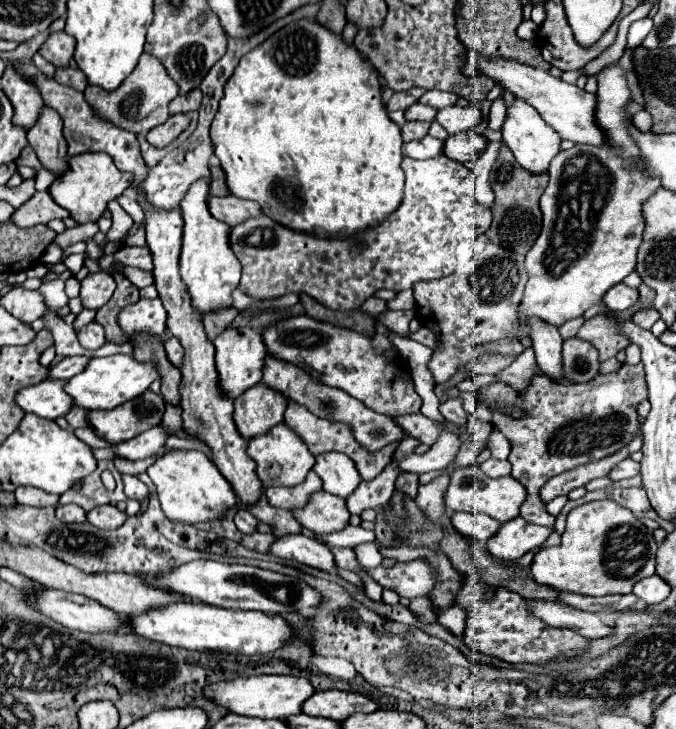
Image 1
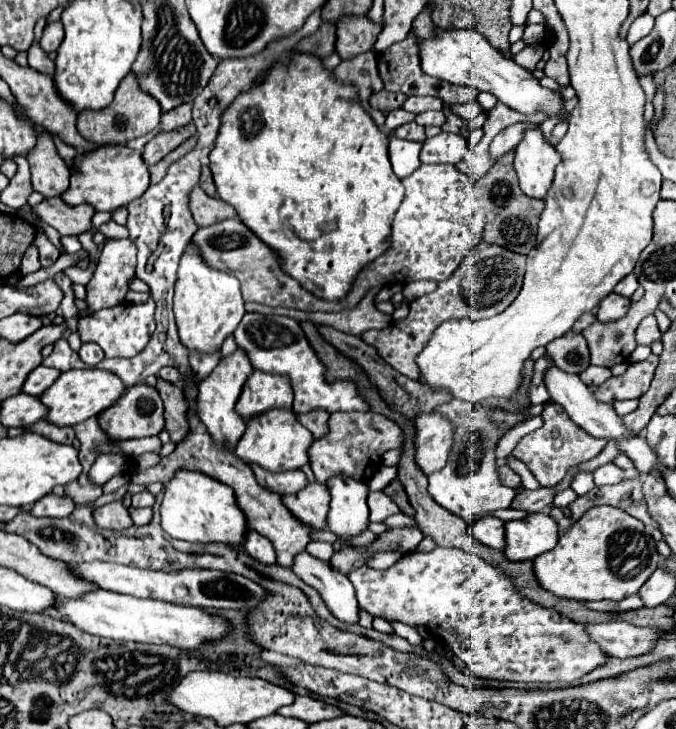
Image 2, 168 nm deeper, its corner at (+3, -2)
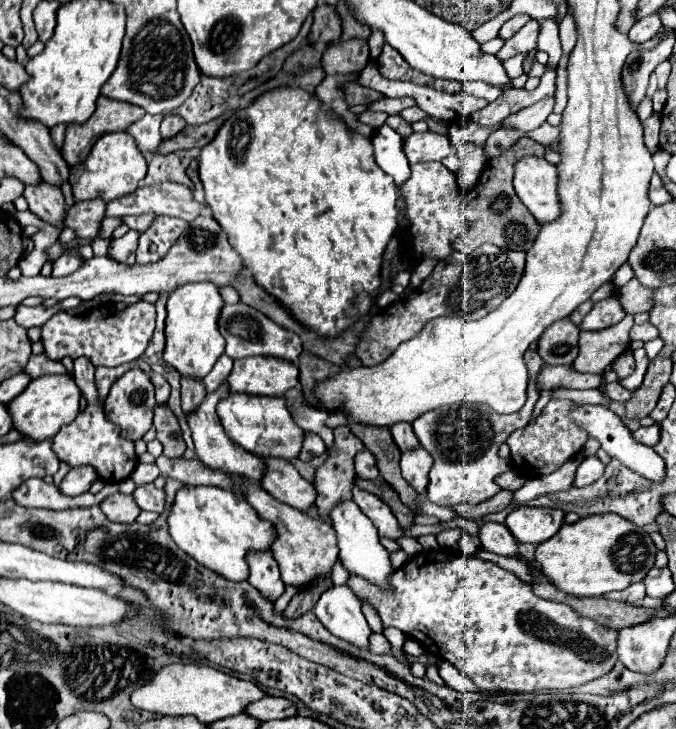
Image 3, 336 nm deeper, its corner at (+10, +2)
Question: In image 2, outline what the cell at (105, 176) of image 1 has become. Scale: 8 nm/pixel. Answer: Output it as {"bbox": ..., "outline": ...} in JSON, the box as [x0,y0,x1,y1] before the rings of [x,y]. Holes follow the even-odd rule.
{"bbox":[61,146,149,212],"outline":[[[101,146],[93,152],[77,154],[71,170],[71,186],[61,194],[61,200],[69,206],[91,204],[97,212],[111,212],[119,206],[127,206],[131,200],[139,198],[149,186],[149,170],[137,150],[127,146]]]}

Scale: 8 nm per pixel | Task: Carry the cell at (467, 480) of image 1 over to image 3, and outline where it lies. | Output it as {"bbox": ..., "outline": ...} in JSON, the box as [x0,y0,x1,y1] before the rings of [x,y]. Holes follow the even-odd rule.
{"bbox":[412,350,546,506],"outline":[[[528,350],[524,354],[524,362],[530,372],[530,384],[528,384],[528,400],[522,410],[514,414],[498,414],[490,406],[482,406],[482,404],[472,404],[472,406],[454,404],[450,408],[430,410],[412,422],[414,434],[418,436],[422,448],[426,448],[426,452],[430,452],[434,460],[430,470],[430,484],[426,490],[426,498],[430,502],[438,506],[458,504],[458,502],[478,504],[500,492],[500,486],[494,484],[494,478],[510,470],[510,462],[498,456],[498,448],[502,442],[506,442],[508,434],[512,434],[518,428],[524,428],[530,422],[532,410],[540,398],[538,374],[546,366],[536,350]]]}

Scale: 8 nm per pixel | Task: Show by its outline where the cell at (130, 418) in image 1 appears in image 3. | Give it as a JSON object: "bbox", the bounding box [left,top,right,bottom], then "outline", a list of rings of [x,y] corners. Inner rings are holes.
{"bbox":[104,368,154,440],"outline":[[[132,368],[112,384],[104,402],[104,414],[122,428],[122,436],[140,440],[152,426],[154,406],[154,386],[150,376],[140,368]]]}

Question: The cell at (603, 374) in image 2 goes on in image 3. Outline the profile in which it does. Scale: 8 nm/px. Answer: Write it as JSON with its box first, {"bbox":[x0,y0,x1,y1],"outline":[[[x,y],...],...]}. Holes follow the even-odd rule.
{"bbox":[538,366,600,390],"outline":[[[544,366],[538,382],[540,382],[540,390],[558,388],[558,386],[584,390],[584,388],[598,388],[600,376],[598,374],[580,374],[568,366]]]}

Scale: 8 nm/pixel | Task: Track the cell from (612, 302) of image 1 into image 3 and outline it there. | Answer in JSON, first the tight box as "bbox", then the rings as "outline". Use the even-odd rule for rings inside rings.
{"bbox":[580,296,626,330],"outline":[[[610,296],[606,300],[600,300],[594,304],[594,308],[582,320],[580,330],[604,330],[604,328],[618,324],[624,316],[626,316],[626,312],[622,310],[616,296]]]}

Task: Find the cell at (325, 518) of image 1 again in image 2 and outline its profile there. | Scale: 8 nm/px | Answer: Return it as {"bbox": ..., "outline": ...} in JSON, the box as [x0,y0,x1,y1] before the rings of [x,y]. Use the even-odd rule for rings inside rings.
{"bbox":[283,484,329,532],"outline":[[[309,484],[297,494],[289,494],[283,498],[283,504],[289,508],[289,512],[305,526],[313,528],[315,532],[321,532],[327,528],[325,520],[329,514],[329,490],[323,484]]]}

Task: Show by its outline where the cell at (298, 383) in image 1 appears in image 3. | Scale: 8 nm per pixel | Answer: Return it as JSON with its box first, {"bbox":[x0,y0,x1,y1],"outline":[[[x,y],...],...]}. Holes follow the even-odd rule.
{"bbox":[298,434,326,460],"outline":[[[306,434],[306,440],[304,440],[304,444],[302,444],[302,450],[300,450],[300,454],[298,454],[298,460],[310,460],[310,458],[314,458],[314,456],[322,456],[326,452],[326,446],[324,446],[324,442],[322,442],[322,438],[320,436],[316,436],[316,434]]]}

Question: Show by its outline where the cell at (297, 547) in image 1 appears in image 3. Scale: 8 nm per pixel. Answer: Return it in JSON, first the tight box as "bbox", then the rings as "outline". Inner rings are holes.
{"bbox":[314,588,372,648],"outline":[[[328,588],[314,606],[314,614],[334,636],[354,644],[356,648],[370,648],[368,638],[372,630],[360,610],[360,600],[354,598],[354,592],[350,588]]]}

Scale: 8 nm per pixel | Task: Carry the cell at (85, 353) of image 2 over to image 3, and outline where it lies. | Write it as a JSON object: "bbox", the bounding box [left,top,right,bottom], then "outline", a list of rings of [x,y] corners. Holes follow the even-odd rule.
{"bbox":[52,358,136,482],"outline":[[[76,358],[74,360],[74,380],[78,388],[82,390],[82,396],[86,398],[86,408],[78,414],[78,418],[62,428],[54,438],[52,438],[52,448],[56,456],[66,462],[68,466],[92,466],[100,480],[104,482],[122,482],[126,480],[134,468],[136,468],[136,452],[134,452],[134,442],[122,438],[120,428],[106,420],[102,402],[98,400],[98,390],[94,384],[94,366],[88,358]]]}

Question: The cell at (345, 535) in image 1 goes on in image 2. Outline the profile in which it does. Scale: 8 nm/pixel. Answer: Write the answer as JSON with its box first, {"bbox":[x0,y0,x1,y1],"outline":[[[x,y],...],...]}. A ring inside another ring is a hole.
{"bbox":[307,542,333,560],"outline":[[[309,542],[307,552],[311,552],[311,556],[321,558],[321,560],[329,560],[329,556],[333,556],[333,544],[329,542]]]}

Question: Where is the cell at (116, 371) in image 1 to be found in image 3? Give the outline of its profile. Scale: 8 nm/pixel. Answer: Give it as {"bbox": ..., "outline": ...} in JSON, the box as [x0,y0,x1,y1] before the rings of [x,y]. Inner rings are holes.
{"bbox":[6,376,82,442],"outline":[[[40,376],[32,380],[26,390],[6,404],[8,414],[12,418],[12,428],[32,442],[42,442],[54,438],[62,426],[68,426],[80,412],[82,392],[76,386],[74,378],[64,376]]]}

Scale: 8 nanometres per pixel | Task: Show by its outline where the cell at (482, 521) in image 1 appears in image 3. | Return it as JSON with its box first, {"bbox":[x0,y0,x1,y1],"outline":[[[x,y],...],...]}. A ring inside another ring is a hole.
{"bbox":[480,522,518,558],"outline":[[[488,522],[480,526],[480,542],[482,548],[488,552],[494,552],[498,556],[516,558],[518,556],[518,542],[510,534],[510,530],[504,524]]]}

